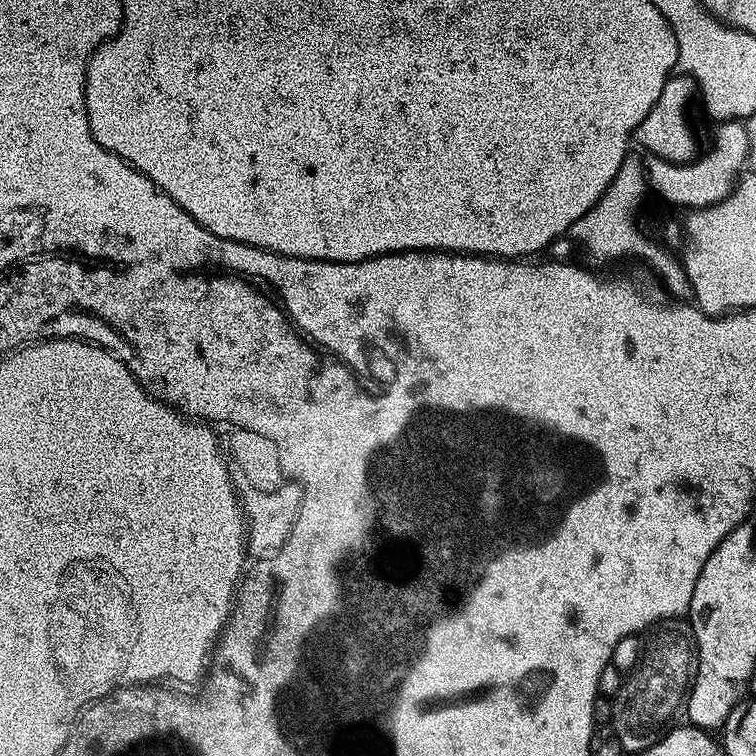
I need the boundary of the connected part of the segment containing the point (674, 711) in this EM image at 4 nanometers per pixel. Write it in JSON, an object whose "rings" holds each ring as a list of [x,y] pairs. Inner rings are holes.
{"rings":[[[687,619],[663,621],[651,629],[650,635],[652,637],[643,645],[639,664],[632,669],[620,692],[612,700],[613,718],[610,727],[628,754],[639,754],[642,750],[662,742],[662,738],[666,738],[666,734],[670,734],[675,728],[681,727],[682,721],[688,715],[688,699],[700,665],[700,647]]]}

